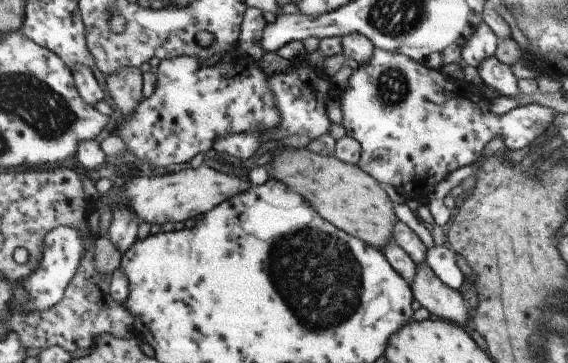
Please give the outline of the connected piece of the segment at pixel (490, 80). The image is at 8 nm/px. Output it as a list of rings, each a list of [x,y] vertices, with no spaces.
[[[495,56],[480,62],[478,74],[485,85],[500,92],[502,96],[515,96],[520,93],[519,80],[510,66],[497,60]]]

